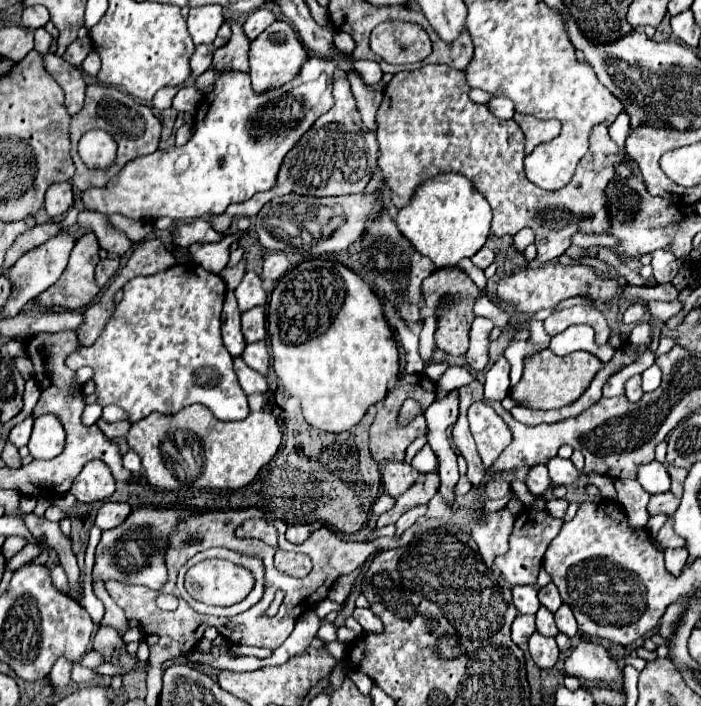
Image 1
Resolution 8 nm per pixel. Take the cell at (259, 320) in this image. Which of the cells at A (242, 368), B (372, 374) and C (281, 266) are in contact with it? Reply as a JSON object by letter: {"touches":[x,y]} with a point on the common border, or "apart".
{"A":"apart","B":{"touches":[266,314]},"C":"apart"}

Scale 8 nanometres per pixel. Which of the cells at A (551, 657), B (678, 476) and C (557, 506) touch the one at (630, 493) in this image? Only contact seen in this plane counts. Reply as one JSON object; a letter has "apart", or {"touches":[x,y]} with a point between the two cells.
{"A":"apart","B":"apart","C":"apart"}

